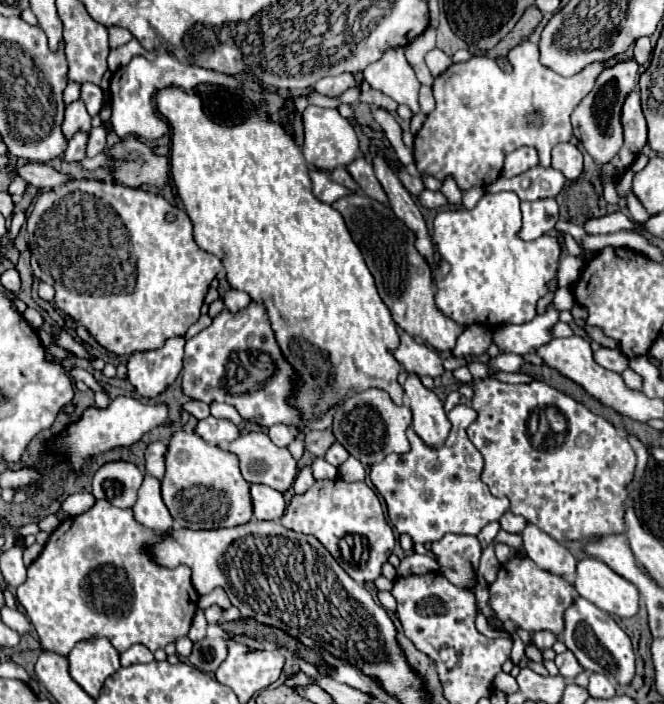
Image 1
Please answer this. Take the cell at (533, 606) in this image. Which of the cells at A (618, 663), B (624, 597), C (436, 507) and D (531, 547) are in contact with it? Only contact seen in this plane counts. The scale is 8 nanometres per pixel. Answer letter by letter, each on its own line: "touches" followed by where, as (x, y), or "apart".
A: touches (564, 616)
B: touches (573, 586)
C: apart
D: touches (546, 569)

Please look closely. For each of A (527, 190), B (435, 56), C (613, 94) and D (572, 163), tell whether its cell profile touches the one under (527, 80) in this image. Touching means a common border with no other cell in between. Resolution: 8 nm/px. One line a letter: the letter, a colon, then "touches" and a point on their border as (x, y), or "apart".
A: touches (493, 181)
B: touches (444, 72)
C: touches (582, 99)
D: touches (552, 148)

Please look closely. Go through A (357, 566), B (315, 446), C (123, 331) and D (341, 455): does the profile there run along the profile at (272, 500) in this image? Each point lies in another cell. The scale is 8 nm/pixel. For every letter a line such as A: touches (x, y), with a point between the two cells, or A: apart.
A: touches (284, 511)
B: apart
C: apart
D: apart

